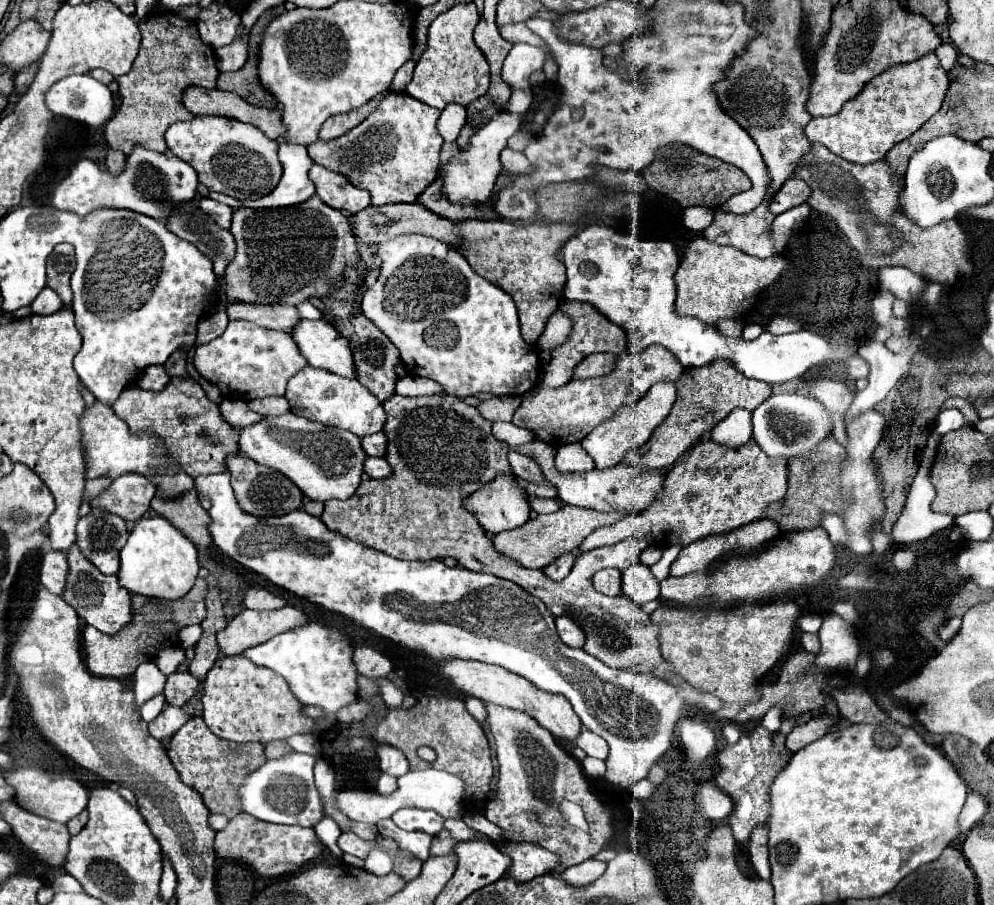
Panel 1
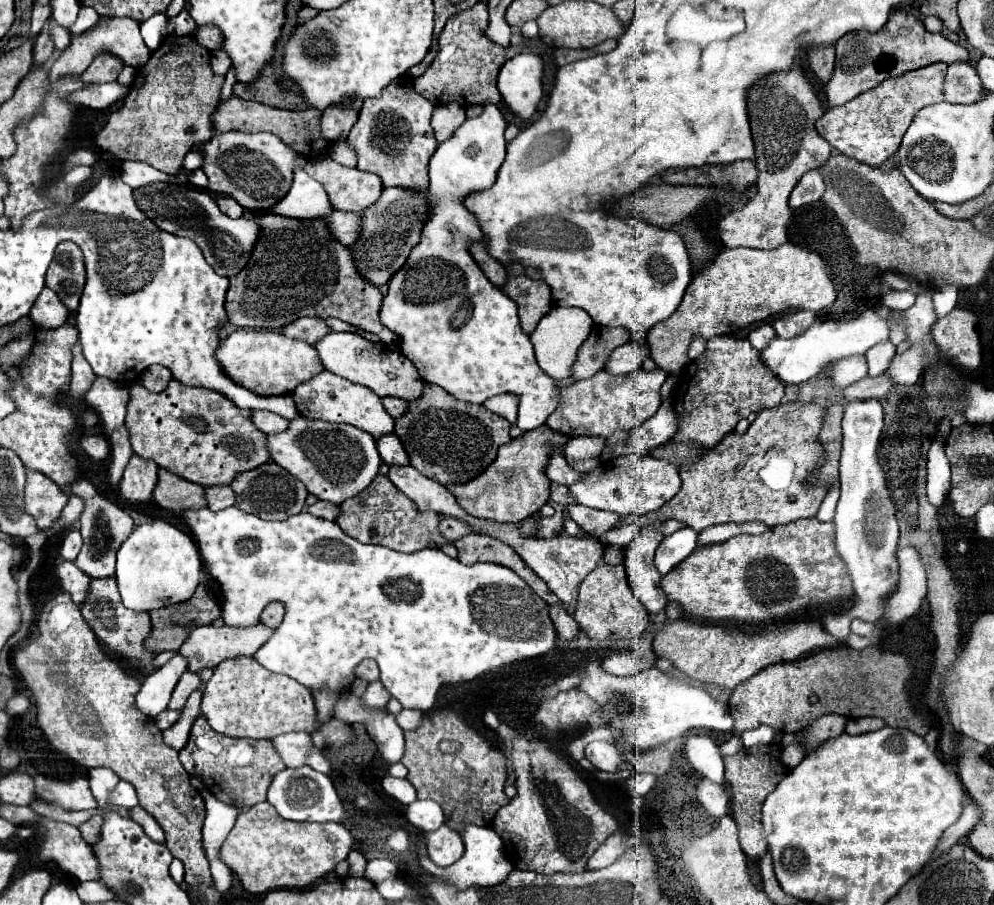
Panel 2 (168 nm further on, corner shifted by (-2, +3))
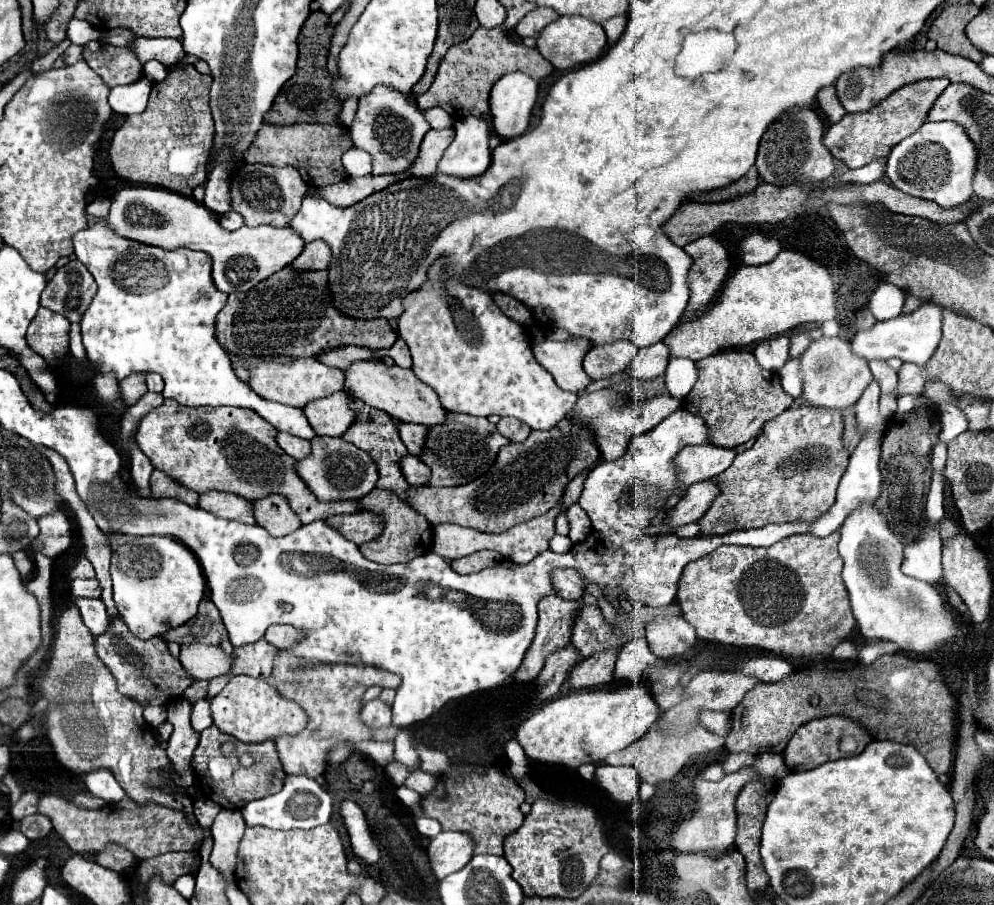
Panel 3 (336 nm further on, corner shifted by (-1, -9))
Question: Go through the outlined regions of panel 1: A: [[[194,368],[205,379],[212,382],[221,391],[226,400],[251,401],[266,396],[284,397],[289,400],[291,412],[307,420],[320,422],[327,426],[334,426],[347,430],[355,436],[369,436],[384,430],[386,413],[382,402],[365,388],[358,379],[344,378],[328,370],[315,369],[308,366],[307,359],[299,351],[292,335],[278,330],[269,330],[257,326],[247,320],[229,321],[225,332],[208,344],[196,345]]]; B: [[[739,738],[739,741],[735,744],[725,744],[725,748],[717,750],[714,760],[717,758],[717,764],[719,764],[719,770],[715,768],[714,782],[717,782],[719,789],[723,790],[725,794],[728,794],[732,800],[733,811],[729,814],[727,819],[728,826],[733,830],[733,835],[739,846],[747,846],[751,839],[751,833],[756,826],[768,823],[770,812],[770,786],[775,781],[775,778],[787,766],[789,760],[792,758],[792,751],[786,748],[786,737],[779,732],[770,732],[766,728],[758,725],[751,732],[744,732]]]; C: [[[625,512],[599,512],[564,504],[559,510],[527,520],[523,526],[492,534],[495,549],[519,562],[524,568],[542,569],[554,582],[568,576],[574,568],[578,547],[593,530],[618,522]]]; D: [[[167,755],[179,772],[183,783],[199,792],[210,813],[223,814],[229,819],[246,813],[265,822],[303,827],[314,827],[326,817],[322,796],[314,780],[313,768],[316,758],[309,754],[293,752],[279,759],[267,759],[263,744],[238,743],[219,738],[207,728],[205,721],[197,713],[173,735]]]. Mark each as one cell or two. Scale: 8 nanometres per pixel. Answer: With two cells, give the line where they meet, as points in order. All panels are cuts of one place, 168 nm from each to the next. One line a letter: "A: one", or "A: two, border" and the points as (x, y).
A: two, border (307, 366), (297, 371), (287, 381), (284, 395)
B: one
C: two, border (576, 552), (573, 550), (565, 551), (552, 559), (542, 569)
D: two, border (267, 760), (250, 772), (239, 785), (237, 792), (238, 800), (244, 812)

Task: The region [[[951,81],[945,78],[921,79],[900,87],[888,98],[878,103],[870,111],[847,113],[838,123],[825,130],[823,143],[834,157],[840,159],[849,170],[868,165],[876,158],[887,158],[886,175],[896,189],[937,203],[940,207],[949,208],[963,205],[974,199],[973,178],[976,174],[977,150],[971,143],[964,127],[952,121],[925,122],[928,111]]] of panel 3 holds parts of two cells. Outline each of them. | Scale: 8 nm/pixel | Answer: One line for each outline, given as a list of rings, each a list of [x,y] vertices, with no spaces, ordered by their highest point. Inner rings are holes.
[[[945,78],[921,79],[916,82],[900,87],[894,91],[888,98],[878,103],[870,109],[870,111],[860,113],[847,113],[844,118],[838,123],[832,124],[831,127],[825,130],[823,135],[823,143],[834,157],[840,159],[848,166],[849,170],[859,169],[868,165],[868,162],[876,160],[876,158],[888,158],[891,149],[898,145],[902,139],[915,133],[918,128],[925,122],[925,117],[928,111],[938,99],[941,93],[946,90],[946,87],[951,85],[951,81]]]
[[[952,121],[924,122],[912,135],[894,146],[887,158],[886,175],[896,189],[949,208],[974,199],[977,150],[964,127]]]

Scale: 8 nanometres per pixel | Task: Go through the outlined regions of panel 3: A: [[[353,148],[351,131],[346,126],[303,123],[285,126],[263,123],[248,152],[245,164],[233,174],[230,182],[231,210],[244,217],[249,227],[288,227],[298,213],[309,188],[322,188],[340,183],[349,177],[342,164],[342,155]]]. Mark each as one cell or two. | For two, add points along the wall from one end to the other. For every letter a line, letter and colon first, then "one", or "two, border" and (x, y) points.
A: two, border (246, 163), (262, 163), (273, 166), (291, 165), (309, 187)

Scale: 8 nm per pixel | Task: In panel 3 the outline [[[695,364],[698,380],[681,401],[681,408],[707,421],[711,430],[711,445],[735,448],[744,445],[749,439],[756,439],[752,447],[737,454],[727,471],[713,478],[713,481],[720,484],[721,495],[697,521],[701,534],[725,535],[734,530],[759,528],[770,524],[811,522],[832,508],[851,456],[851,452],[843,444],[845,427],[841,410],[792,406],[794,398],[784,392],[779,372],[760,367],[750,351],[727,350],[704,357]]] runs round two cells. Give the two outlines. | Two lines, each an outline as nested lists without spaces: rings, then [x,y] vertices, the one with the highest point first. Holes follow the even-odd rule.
[[[727,350],[704,357],[695,364],[698,380],[681,401],[681,408],[707,421],[711,445],[735,448],[758,438],[766,422],[790,409],[794,403],[794,398],[784,392],[779,372],[760,367],[753,352]]]
[[[792,406],[765,423],[756,442],[737,454],[732,465],[713,478],[719,482],[721,495],[708,512],[697,521],[704,535],[725,535],[730,531],[765,527],[770,524],[815,521],[836,502],[837,489],[848,467],[851,452],[843,444],[844,419],[841,410]]]

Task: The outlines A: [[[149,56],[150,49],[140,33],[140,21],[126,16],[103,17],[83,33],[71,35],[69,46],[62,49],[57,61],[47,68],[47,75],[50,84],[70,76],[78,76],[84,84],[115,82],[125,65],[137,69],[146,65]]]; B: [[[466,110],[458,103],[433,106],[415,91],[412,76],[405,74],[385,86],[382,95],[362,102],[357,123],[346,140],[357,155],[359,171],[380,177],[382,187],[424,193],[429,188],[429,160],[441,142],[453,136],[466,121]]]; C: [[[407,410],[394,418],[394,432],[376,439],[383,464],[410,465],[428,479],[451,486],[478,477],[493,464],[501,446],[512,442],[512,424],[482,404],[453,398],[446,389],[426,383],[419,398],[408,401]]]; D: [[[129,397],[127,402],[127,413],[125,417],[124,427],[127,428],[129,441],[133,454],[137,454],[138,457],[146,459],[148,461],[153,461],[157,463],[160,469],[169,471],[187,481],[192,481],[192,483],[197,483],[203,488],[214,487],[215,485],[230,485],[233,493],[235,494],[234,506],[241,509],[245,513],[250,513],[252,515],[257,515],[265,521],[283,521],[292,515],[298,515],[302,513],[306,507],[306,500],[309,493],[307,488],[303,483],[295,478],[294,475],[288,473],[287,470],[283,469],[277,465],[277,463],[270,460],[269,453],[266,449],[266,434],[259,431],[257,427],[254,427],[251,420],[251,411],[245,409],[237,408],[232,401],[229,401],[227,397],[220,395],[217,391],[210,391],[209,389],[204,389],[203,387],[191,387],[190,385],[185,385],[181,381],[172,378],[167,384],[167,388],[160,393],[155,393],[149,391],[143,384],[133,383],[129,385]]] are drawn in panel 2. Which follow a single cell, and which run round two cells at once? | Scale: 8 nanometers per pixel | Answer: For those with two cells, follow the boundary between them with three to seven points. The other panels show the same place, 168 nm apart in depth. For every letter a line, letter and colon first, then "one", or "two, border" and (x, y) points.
A: two, border (124, 65), (113, 54), (101, 53), (78, 76)
B: two, border (435, 106), (429, 122), (434, 136), (439, 143)
C: two, border (394, 432), (408, 457), (409, 464)
D: two, border (270, 461), (265, 461), (254, 468), (240, 471), (230, 484)

